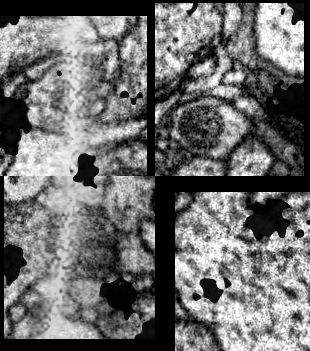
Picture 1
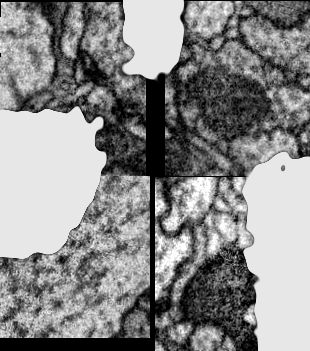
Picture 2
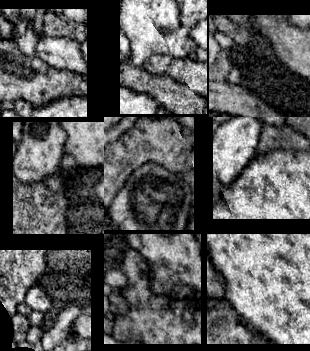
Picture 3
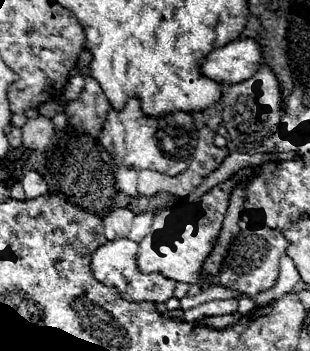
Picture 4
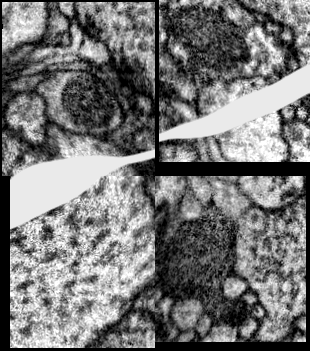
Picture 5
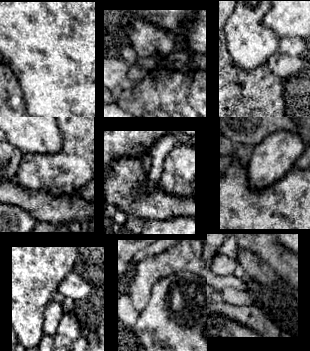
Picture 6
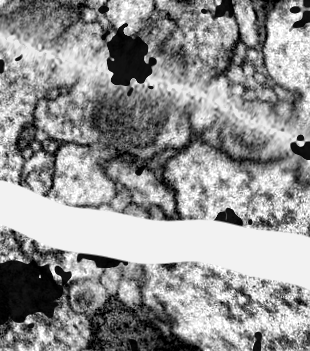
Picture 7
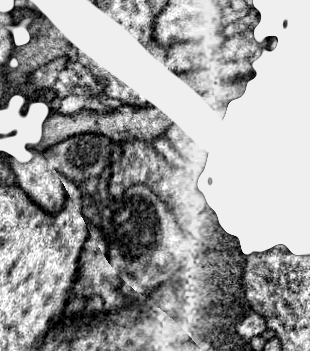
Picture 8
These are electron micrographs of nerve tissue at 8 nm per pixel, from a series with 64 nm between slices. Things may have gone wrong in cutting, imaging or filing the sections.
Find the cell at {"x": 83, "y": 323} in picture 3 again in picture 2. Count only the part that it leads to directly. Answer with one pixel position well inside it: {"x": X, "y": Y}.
{"x": 203, "y": 340}

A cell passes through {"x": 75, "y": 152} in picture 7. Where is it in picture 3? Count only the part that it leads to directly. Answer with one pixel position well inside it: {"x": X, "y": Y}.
{"x": 97, "y": 128}

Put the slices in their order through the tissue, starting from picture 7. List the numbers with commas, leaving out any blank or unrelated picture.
7, 2, 5, 1, 4, 6, 8, 3

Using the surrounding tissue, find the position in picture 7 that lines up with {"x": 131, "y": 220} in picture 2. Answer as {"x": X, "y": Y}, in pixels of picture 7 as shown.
{"x": 207, "y": 272}

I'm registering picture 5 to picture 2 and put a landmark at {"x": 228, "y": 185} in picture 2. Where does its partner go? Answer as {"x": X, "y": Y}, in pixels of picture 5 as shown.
{"x": 220, "y": 154}

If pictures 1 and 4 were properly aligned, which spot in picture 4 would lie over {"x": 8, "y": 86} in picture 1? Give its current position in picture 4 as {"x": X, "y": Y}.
{"x": 217, "y": 318}

